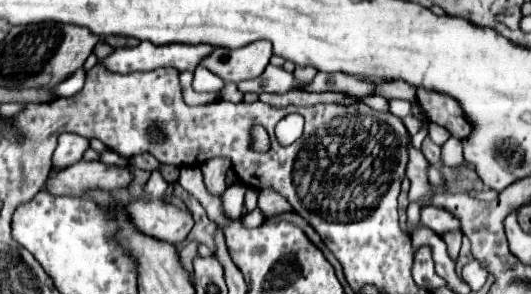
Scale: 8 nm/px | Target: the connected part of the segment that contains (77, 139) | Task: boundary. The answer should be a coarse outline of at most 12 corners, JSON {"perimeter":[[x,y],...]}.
{"perimeter":[[62,133],[52,157],[52,167],[80,161],[88,147],[88,137]]}

